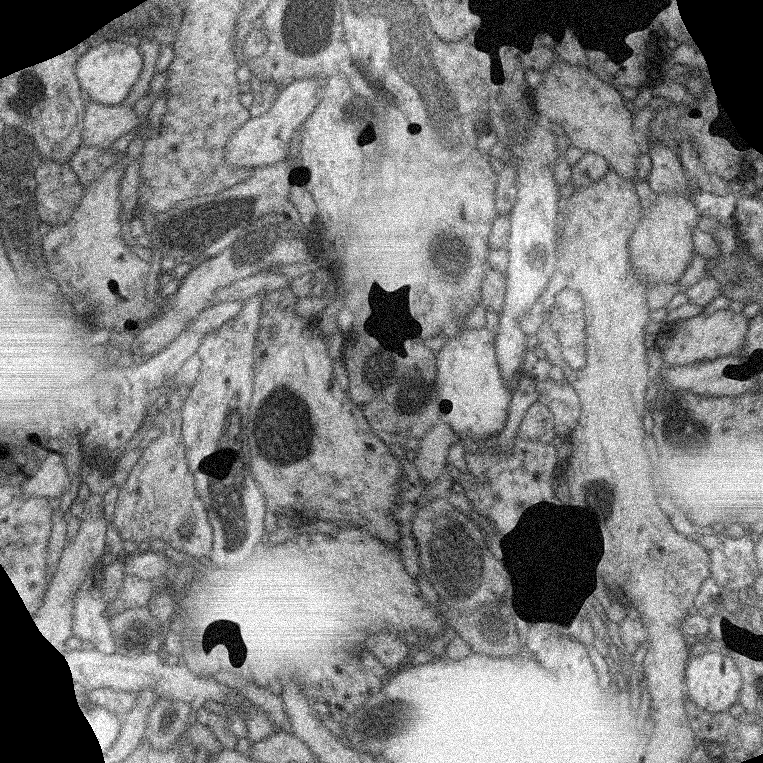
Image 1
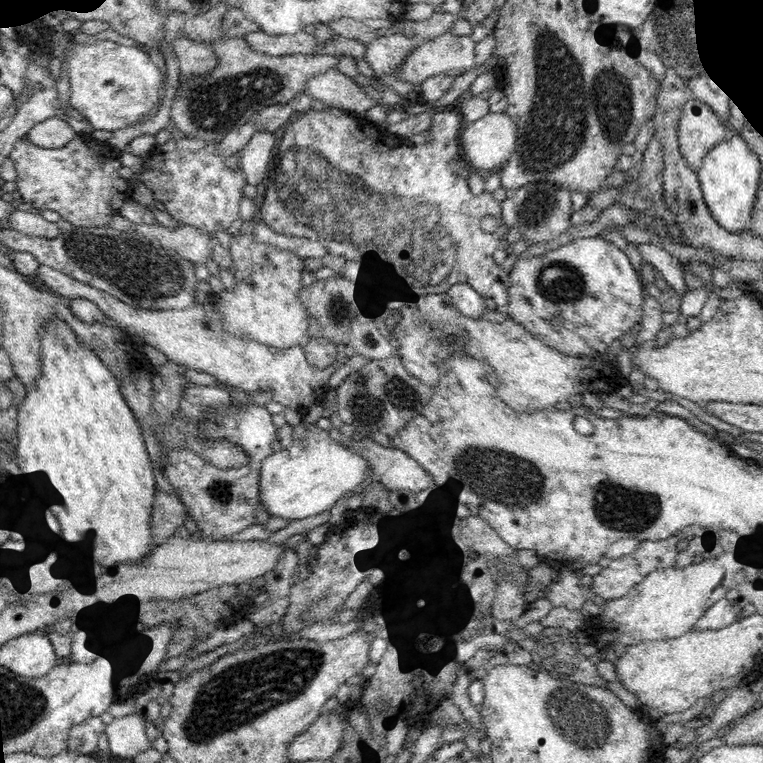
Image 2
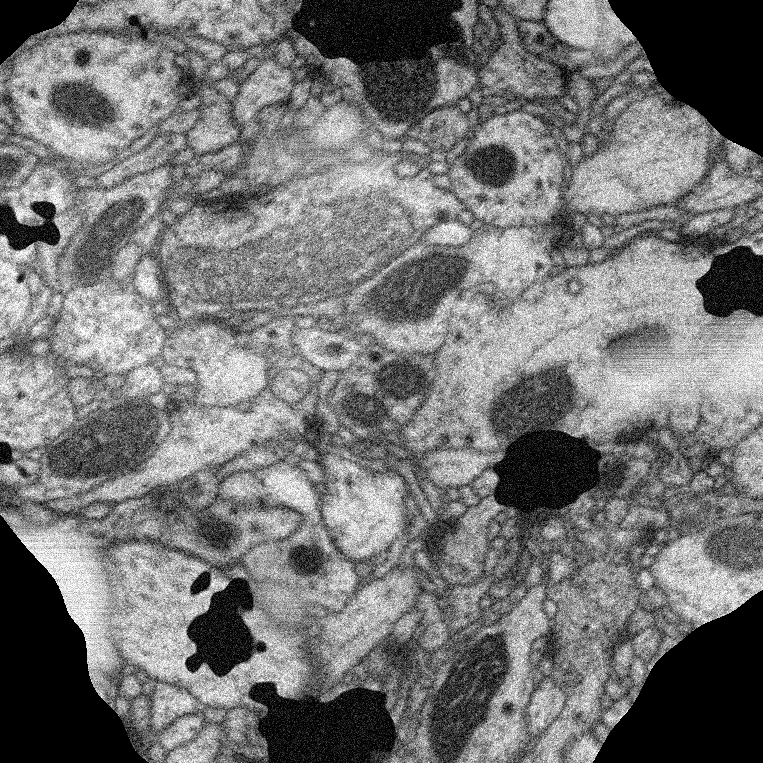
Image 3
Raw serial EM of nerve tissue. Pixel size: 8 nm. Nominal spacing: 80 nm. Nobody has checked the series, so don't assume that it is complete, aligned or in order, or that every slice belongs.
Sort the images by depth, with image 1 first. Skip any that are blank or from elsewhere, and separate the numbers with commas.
1, 2, 3

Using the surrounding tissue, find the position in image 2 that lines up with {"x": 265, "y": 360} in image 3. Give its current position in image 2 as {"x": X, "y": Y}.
{"x": 318, "y": 319}

